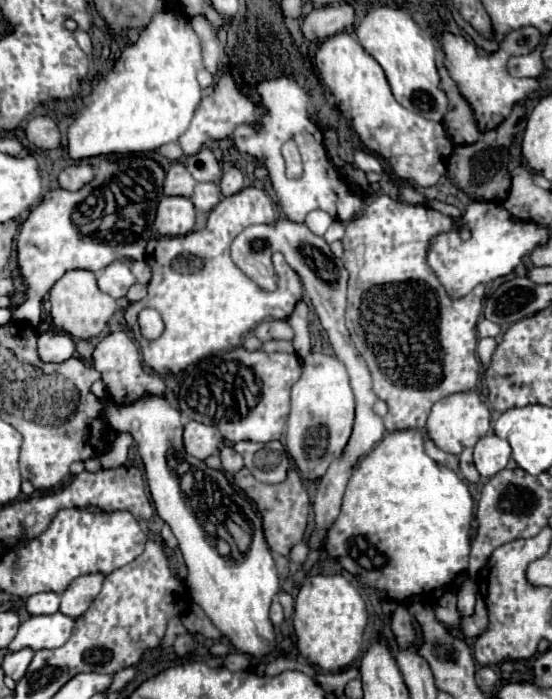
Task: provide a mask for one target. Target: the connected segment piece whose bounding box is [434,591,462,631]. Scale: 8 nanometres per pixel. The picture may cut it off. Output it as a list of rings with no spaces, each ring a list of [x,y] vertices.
[[[448,591],[440,601],[438,601],[438,605],[434,607],[436,609],[436,617],[442,621],[442,623],[446,623],[446,625],[450,625],[452,629],[456,629],[456,631],[460,631],[460,615],[458,615],[458,611],[456,611],[456,593],[452,593],[452,591]]]

